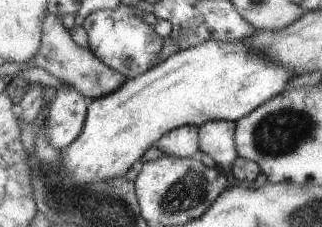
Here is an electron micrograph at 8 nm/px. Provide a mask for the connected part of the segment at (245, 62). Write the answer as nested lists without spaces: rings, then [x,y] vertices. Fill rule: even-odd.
[[[204,40],[199,45],[178,50],[142,75],[124,81],[116,91],[91,101],[80,133],[70,145],[59,151],[62,173],[74,185],[90,185],[104,179],[122,177],[140,159],[140,155],[168,131],[186,125],[198,128],[208,121],[236,122],[270,97],[284,91],[286,83],[296,76],[292,69],[274,63],[274,59],[270,59],[264,52],[256,51],[253,46],[246,47],[243,40]]]

